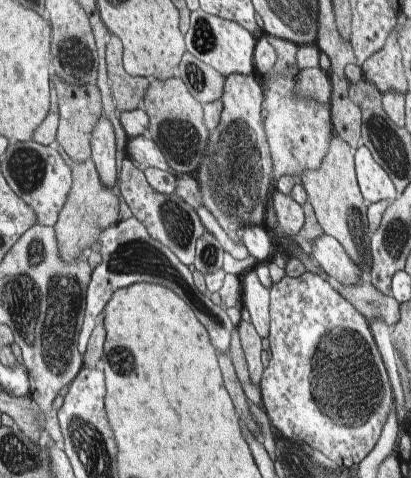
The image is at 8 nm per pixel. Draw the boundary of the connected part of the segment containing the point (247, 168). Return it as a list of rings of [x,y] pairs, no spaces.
[[[232,74],[224,79],[222,94],[222,113],[215,130],[208,135],[208,143],[202,161],[195,171],[202,205],[215,216],[217,222],[233,242],[242,242],[242,231],[247,227],[259,226],[265,219],[267,195],[271,185],[271,157],[269,147],[263,131],[263,117],[261,117],[261,87],[252,75]]]

